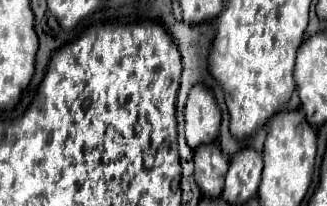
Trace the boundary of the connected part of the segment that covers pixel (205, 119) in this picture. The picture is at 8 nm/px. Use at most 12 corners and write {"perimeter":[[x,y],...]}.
{"perimeter":[[193,85],[185,105],[191,149],[215,141],[221,111],[211,89]]}

